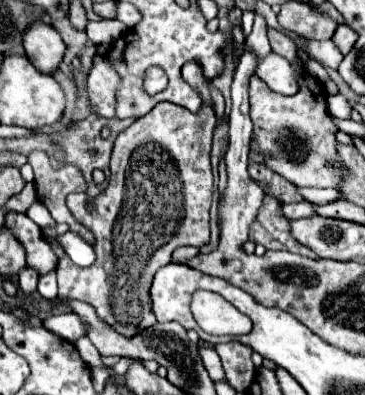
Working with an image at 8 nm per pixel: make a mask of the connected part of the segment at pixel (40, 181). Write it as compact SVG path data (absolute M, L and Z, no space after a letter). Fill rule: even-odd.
M34 150L34 152L28 154L28 164L30 164L32 170L34 170L36 196L38 196L38 200L50 210L52 218L54 218L56 222L68 224L68 226L70 226L70 232L82 236L82 240L86 240L90 246L94 246L94 234L92 234L86 226L82 226L82 224L70 214L70 210L66 208L66 196L68 196L70 192L86 192L86 190L88 190L88 182L86 182L86 178L82 176L82 172L80 172L76 166L72 166L72 164L64 164L64 166L60 166L60 168L52 168L52 166L50 166L50 160L48 160L48 154L46 154L46 152L38 152L38 150Z

